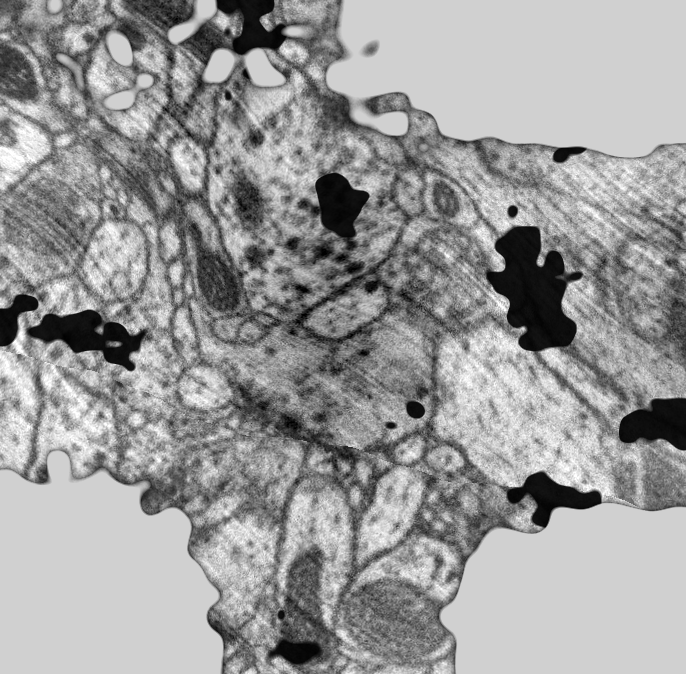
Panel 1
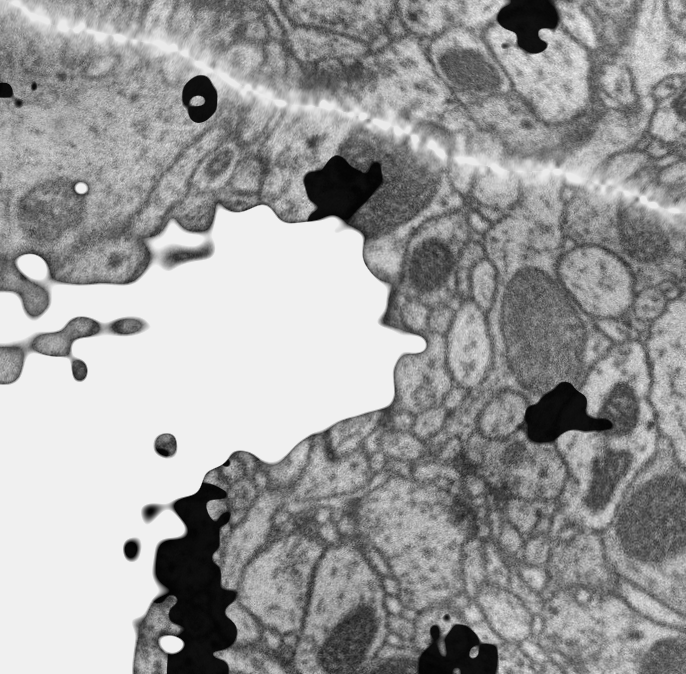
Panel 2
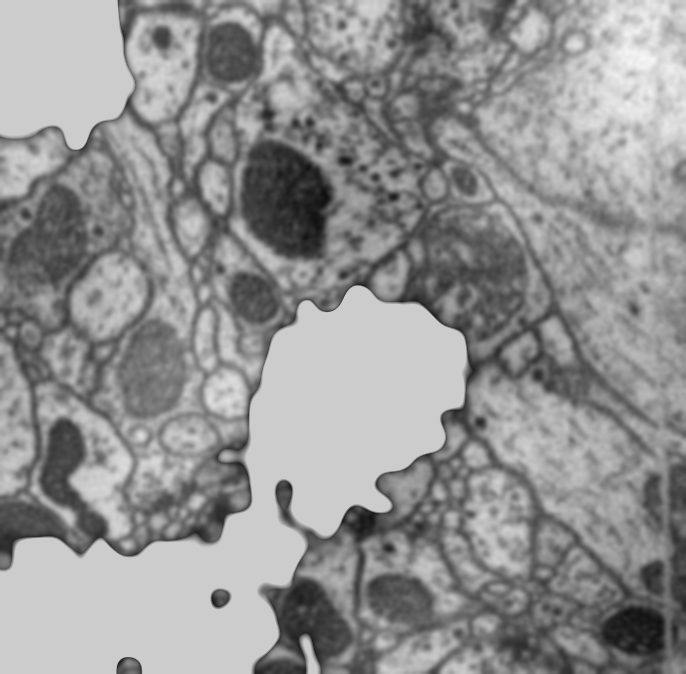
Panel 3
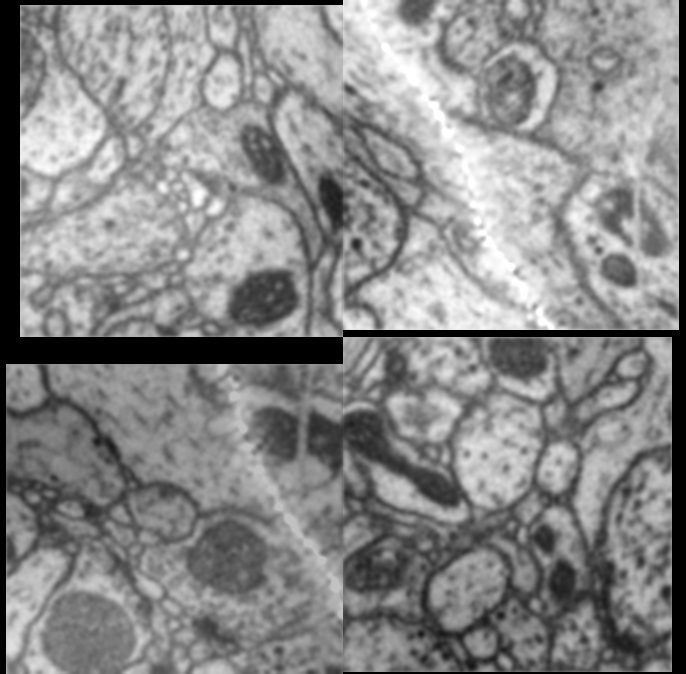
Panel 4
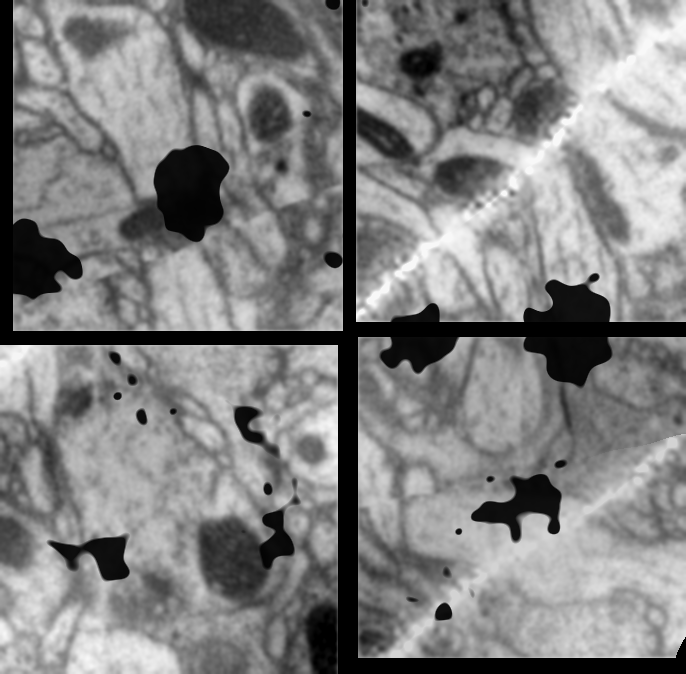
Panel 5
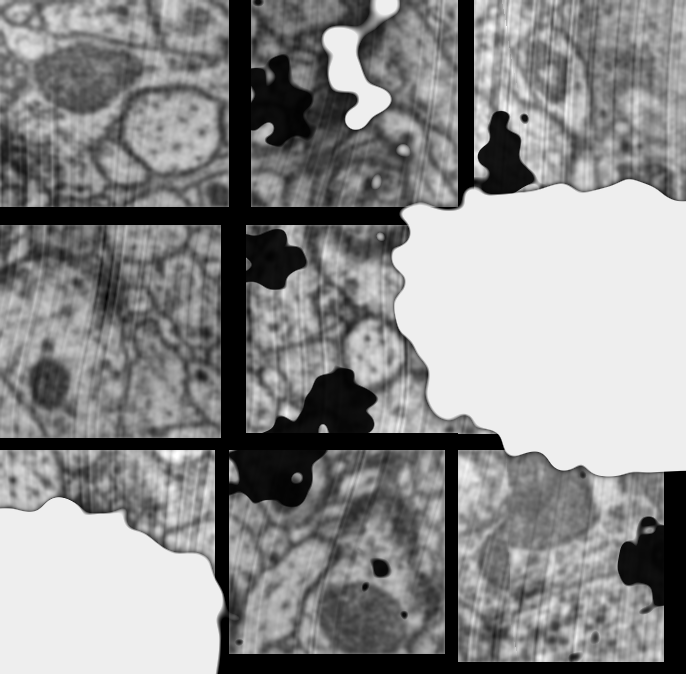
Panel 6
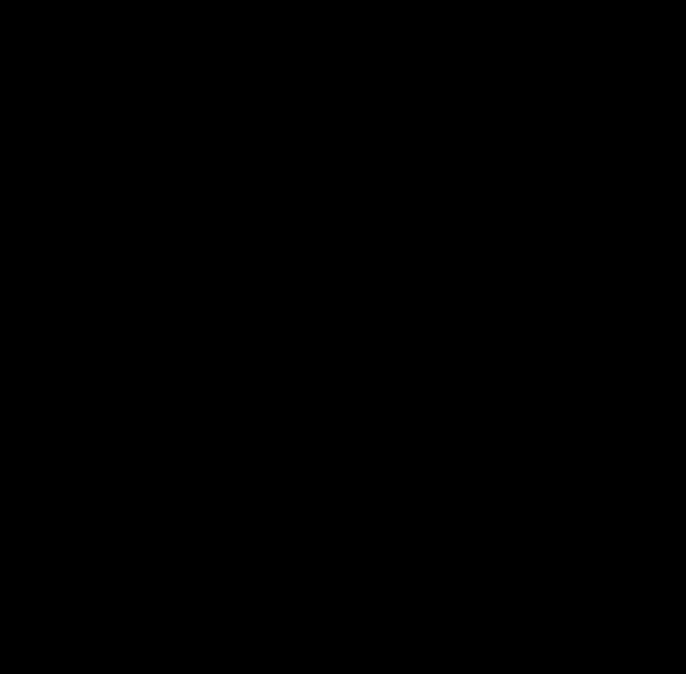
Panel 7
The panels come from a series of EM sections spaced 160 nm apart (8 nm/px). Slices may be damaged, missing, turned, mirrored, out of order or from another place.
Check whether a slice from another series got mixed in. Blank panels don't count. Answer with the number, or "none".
5

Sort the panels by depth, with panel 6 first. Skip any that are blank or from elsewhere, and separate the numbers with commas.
6, 4, 1, 3, 2

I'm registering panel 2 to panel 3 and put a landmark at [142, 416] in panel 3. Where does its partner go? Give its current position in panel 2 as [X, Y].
[545, 376]

